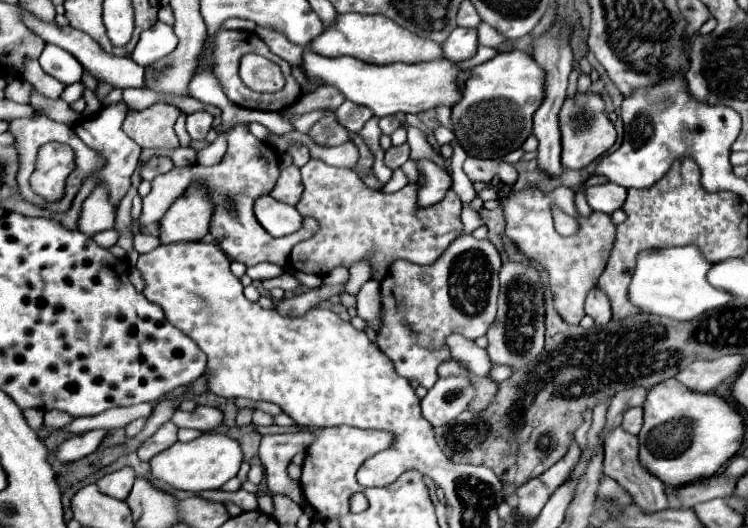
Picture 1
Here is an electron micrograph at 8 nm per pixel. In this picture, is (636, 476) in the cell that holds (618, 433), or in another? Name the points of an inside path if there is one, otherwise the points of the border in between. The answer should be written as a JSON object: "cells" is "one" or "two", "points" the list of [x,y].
{"cells":"one","points":[[630,455]]}

